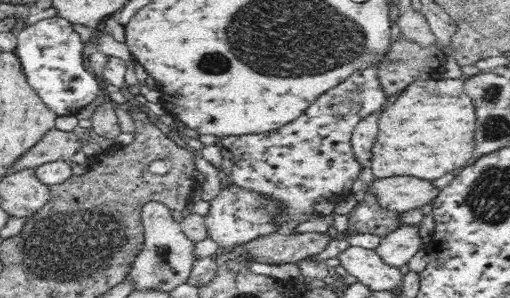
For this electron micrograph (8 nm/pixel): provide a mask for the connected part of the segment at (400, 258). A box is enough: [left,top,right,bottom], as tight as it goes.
[375,222,422,267]

